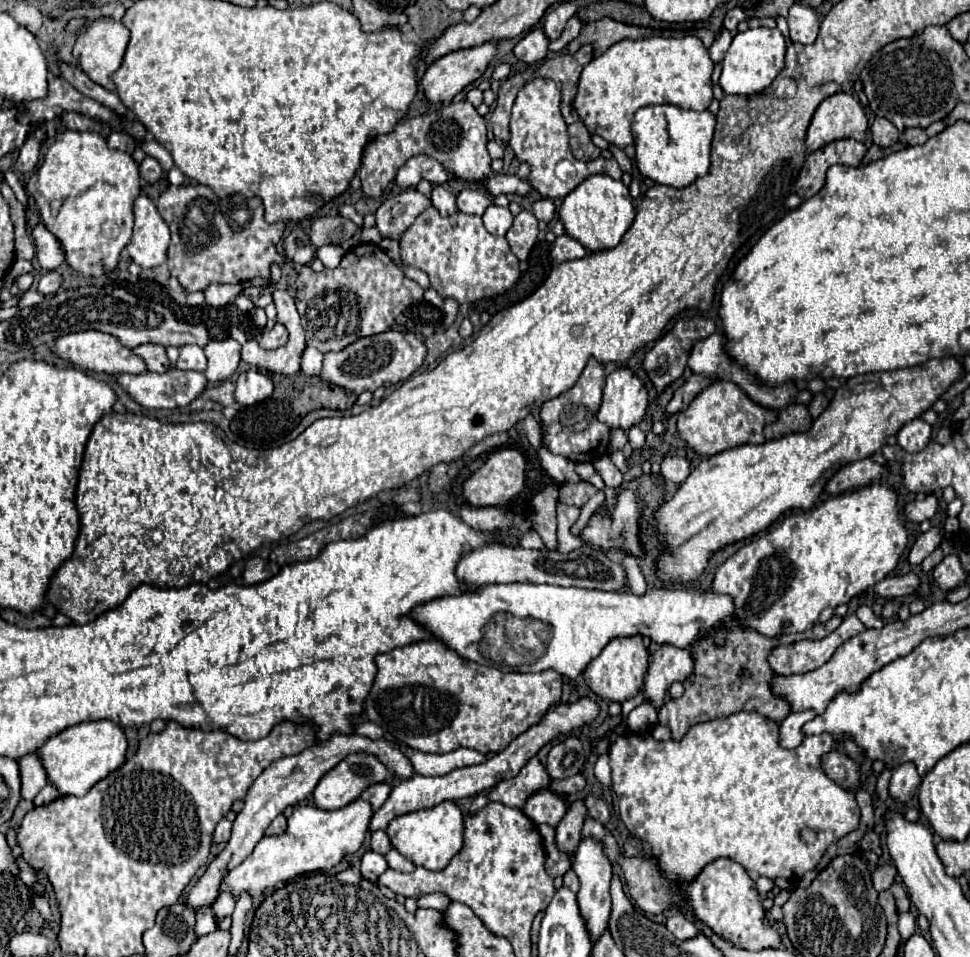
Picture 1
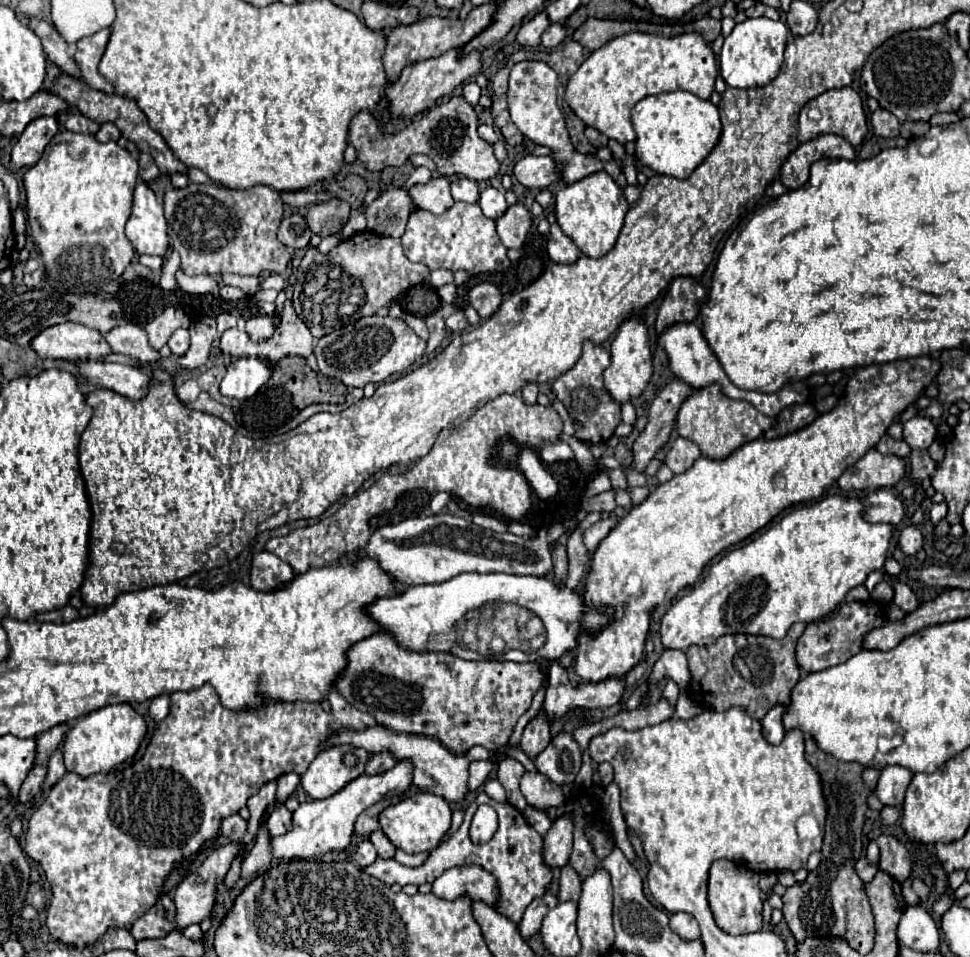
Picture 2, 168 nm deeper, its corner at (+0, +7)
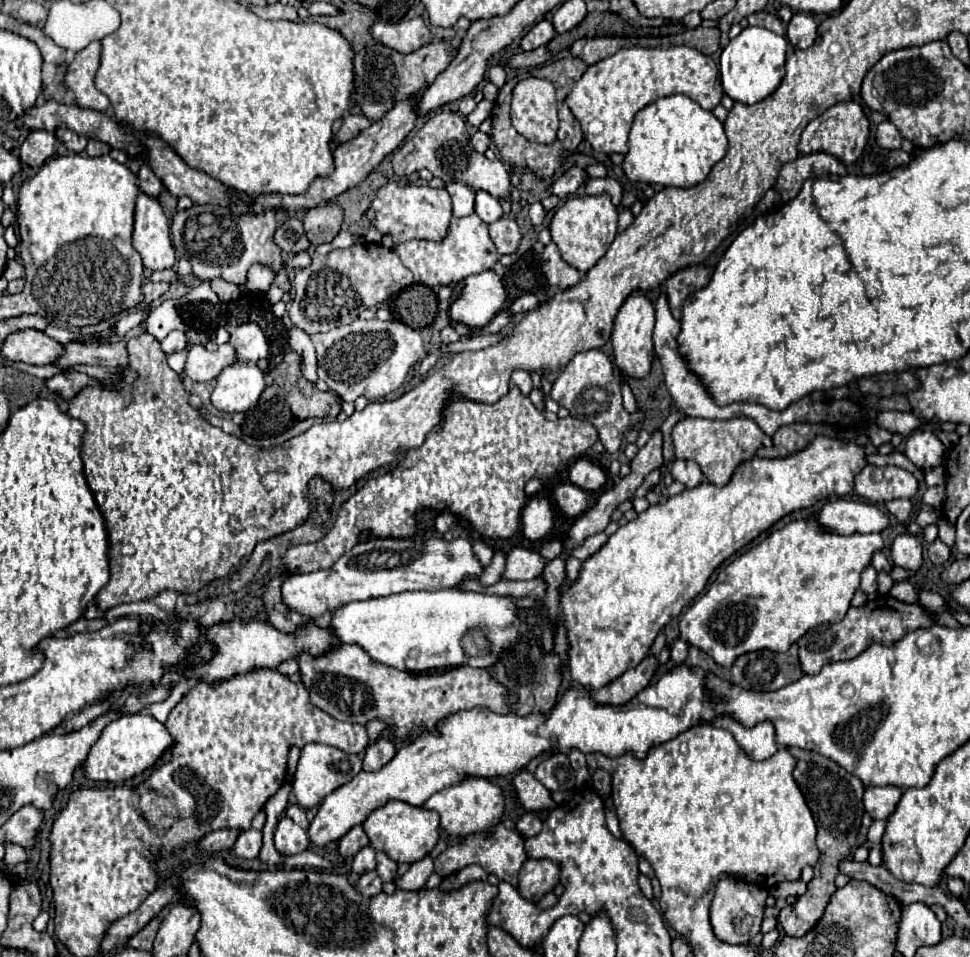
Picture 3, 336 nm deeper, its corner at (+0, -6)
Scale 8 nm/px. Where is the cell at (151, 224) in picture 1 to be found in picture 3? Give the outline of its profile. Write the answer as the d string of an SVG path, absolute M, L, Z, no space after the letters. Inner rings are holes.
M140 193L136 201L132 245L140 253L144 267L152 271L170 269L176 263L168 219L158 199L148 197L146 193Z

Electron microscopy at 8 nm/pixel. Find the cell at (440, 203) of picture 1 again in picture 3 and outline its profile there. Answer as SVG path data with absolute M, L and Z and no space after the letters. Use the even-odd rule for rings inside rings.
M392 181L376 191L376 197L366 215L374 223L374 227L382 235L390 235L396 245L410 239L430 239L434 243L440 243L448 235L452 203L446 189L432 189L428 185L396 185L396 181Z

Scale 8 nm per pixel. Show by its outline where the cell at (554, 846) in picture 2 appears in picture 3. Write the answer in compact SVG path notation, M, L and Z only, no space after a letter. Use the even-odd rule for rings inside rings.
M528 859L518 873L518 893L530 901L538 903L546 893L554 889L560 881L560 869L550 859Z

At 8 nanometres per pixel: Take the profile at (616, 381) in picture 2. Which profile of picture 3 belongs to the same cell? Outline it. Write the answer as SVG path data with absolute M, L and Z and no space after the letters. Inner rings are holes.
M638 289L628 295L628 299L622 303L616 319L614 319L614 331L612 331L612 345L614 345L614 365L624 373L632 377L644 377L650 371L650 363L654 359L654 345L652 345L652 329L654 329L654 305L646 291Z

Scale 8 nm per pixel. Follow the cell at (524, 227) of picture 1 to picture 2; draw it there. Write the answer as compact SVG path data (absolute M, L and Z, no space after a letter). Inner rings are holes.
M514 204L510 206L502 218L496 220L496 230L498 236L502 238L502 244L506 248L522 248L528 230L532 226L532 216L528 212L528 208L524 208L522 204Z

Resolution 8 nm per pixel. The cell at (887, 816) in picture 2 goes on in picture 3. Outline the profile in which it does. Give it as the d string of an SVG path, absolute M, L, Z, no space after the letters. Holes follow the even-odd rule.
M874 821L872 825L870 825L870 829L868 829L868 841L872 843L872 845L880 845L880 841L882 841L882 835L884 835L884 827L886 827L886 823L884 821Z

